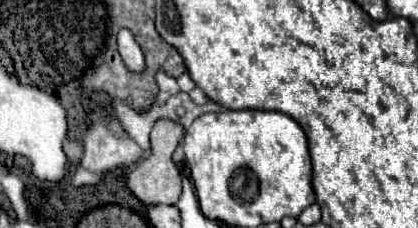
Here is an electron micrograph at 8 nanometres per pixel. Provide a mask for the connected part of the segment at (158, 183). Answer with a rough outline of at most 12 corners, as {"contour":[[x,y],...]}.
{"contour":[[159,119],[151,153],[127,175],[145,203],[175,205],[181,173],[173,153],[185,135],[181,121]]}

